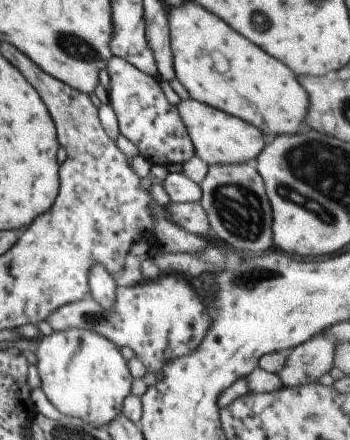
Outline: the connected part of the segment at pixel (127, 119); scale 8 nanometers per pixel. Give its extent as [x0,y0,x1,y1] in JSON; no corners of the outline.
[107,56,195,166]

